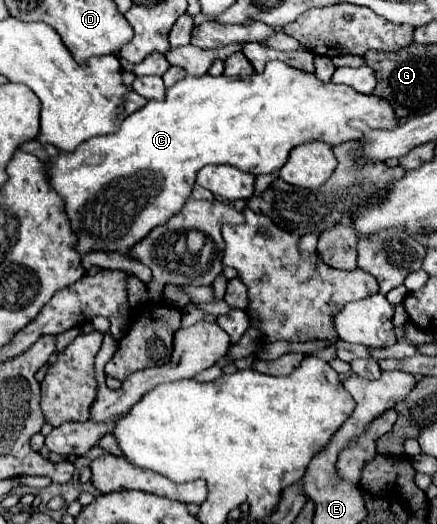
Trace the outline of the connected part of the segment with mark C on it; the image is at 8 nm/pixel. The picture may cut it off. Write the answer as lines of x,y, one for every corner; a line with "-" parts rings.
270,61
264,69
264,73
254,73
250,77
226,77
226,75
220,75
220,77
212,77
212,75
202,75
202,77
192,77
188,75
186,79
178,81
174,87
170,87
166,91
166,99
164,101
148,101
142,109
134,111
132,115
128,115
126,119
120,121
120,127
116,133
110,133
110,135
102,135
102,137
92,137
90,141
84,141
76,151
72,153
60,153
58,157
52,157
48,161
48,183
52,189
56,189
56,193
62,197
64,201
64,209
66,209
66,215
70,219
70,225
72,225
72,231
76,235
76,251
84,257
92,251
120,251
120,253
126,253
128,249
132,249
142,237
146,237
156,225
162,225
170,219
170,215
178,213
182,209
182,203
190,197
190,191
192,191
192,185
196,183
196,173
204,167
204,165
234,165
242,171
248,171
248,173
254,173
254,175
260,175
260,173
272,173
272,171
278,171
286,161
288,161
288,155
290,151
300,145
300,143
306,143
306,141
326,141
330,145
338,145
338,143
344,143
344,141
360,141
362,139
362,131
352,127
352,121
362,121
368,125
368,129
390,129
396,125
396,117
394,117
394,111
390,107
390,103
386,103
384,99
378,99
374,95
362,95
358,91
354,91
352,87
348,85
334,85
334,83
322,83
318,77
314,75
306,75
304,71
298,71
294,67
288,67
286,63
280,63
280,61

